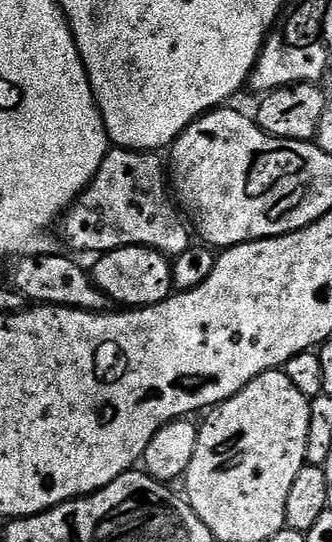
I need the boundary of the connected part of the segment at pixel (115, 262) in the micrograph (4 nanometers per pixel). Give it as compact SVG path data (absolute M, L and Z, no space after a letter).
M127 245L109 253L101 253L95 258L96 266L91 266L90 276L109 302L120 307L143 307L157 305L171 297L172 266L169 258L156 249L147 249L145 245Z

